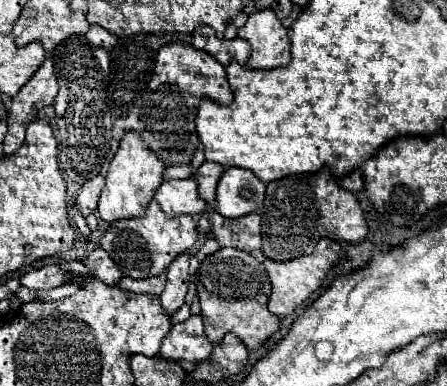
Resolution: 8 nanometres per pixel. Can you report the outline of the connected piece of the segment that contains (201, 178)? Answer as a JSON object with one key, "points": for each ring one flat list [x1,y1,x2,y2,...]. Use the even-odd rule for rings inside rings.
{"points":[[204,161,194,175,194,179,198,183,198,197,202,201,206,201,208,205,216,203,216,185,218,185,218,179,220,179,222,171,224,171,222,165]]}

